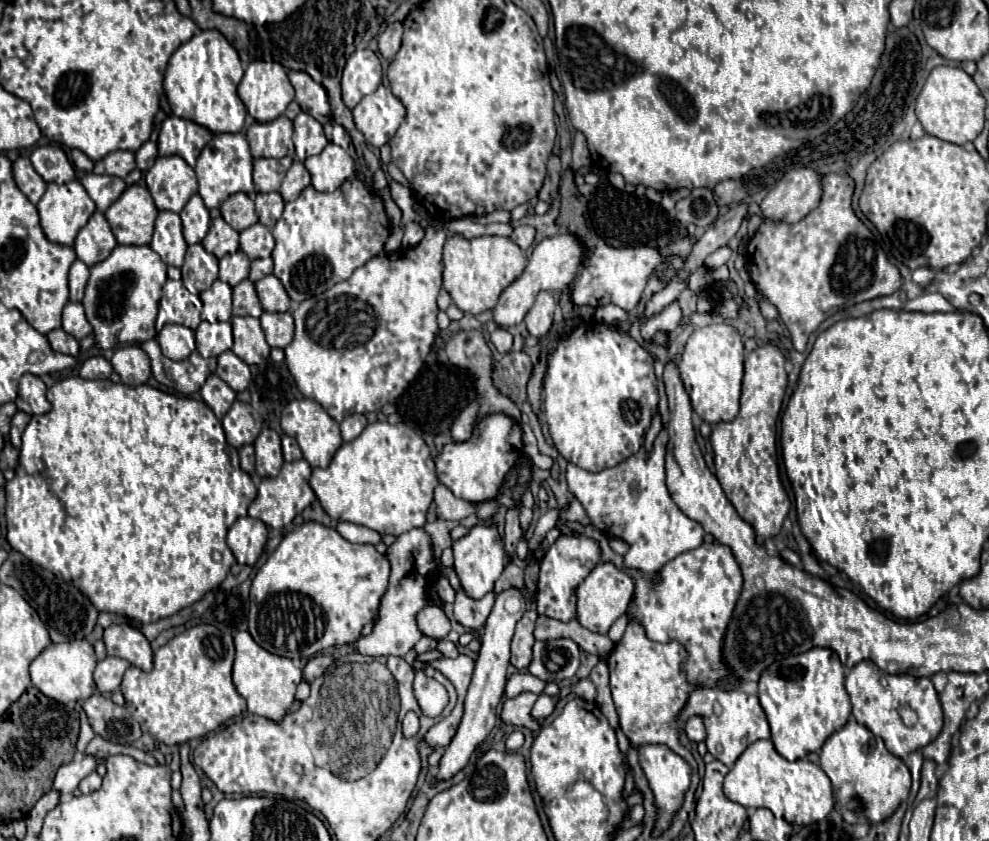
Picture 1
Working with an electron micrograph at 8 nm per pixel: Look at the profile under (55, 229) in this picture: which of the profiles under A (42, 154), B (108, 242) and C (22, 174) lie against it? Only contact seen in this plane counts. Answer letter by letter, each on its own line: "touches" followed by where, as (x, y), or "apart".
A: touches (62, 183)
B: touches (81, 228)
C: touches (41, 195)

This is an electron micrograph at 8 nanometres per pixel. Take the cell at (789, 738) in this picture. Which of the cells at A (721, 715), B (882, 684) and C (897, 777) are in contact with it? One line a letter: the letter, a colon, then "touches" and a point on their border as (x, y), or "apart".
A: touches (765, 715)
B: touches (847, 692)
C: touches (833, 732)

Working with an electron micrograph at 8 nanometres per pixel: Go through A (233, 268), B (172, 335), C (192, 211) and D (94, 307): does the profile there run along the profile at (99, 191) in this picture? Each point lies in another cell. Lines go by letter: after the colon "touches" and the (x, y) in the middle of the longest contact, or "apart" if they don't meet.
A: apart
B: apart
C: apart
D: apart

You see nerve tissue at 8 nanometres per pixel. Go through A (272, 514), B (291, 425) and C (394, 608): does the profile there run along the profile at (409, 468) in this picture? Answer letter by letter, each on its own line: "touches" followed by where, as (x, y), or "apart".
A: touches (311, 486)
B: touches (330, 460)
C: touches (409, 530)

